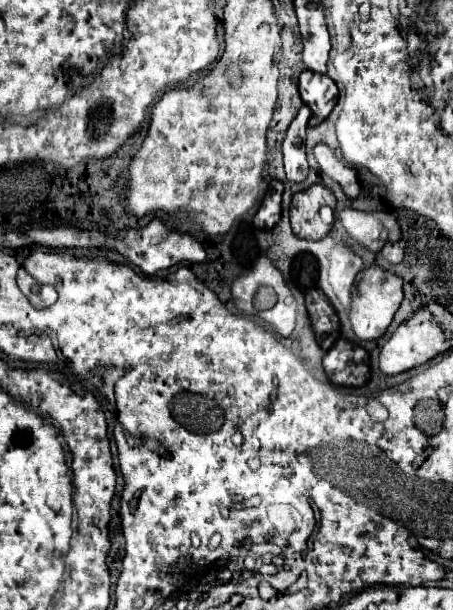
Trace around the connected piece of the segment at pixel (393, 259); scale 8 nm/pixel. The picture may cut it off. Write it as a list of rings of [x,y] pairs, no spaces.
[[[398,240],[398,242],[394,242],[394,244],[386,244],[386,246],[380,250],[380,254],[382,254],[390,264],[402,262],[402,258],[404,258],[404,240]]]

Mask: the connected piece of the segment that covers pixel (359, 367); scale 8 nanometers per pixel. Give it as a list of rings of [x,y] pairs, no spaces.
[[[340,338],[324,356],[324,370],[328,380],[336,386],[362,386],[370,376],[368,352]]]

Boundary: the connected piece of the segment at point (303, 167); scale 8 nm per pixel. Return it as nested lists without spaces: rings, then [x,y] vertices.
[[[302,106],[298,116],[292,120],[288,134],[284,138],[282,144],[282,152],[284,152],[284,168],[286,168],[286,176],[290,182],[304,182],[304,178],[308,176],[308,160],[306,160],[306,128],[308,128],[308,120],[310,120],[310,108]]]

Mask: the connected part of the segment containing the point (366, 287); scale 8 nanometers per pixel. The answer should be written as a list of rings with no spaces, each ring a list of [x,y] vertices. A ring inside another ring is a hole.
[[[378,266],[364,268],[354,284],[352,292],[352,310],[350,310],[350,322],[352,330],[360,340],[378,340],[384,336],[386,328],[390,326],[396,310],[402,302],[402,278],[398,278],[392,272],[386,272]]]

